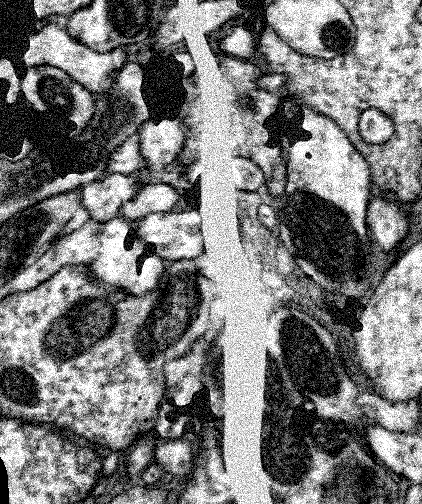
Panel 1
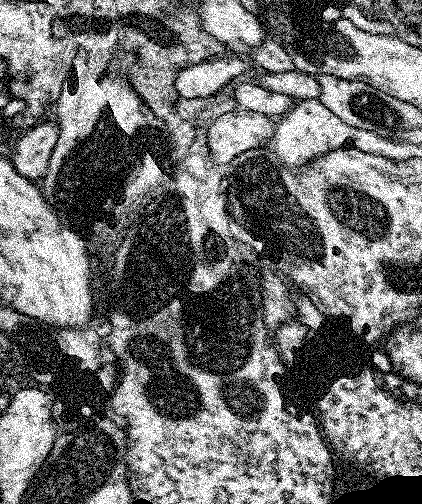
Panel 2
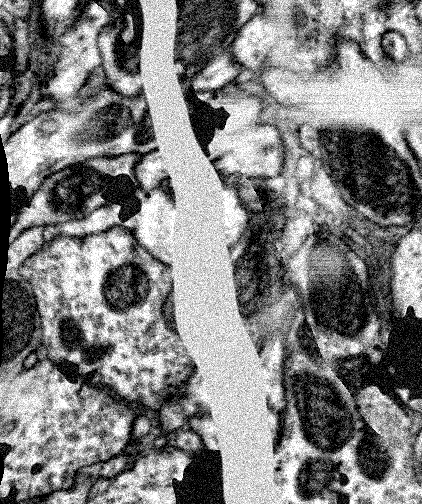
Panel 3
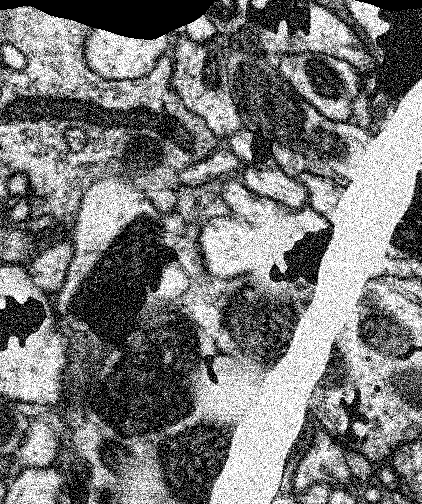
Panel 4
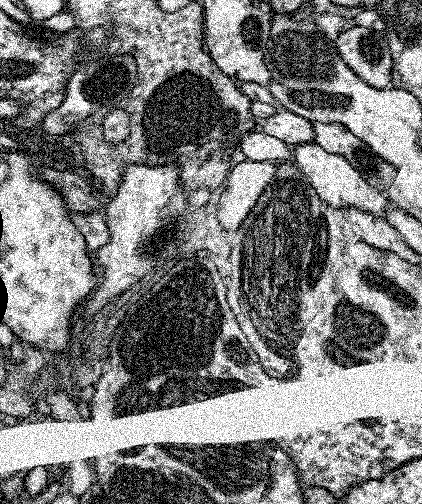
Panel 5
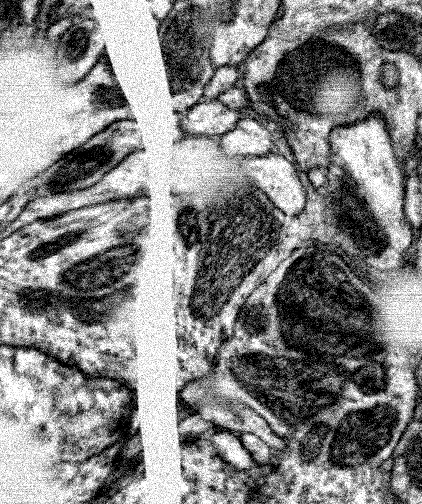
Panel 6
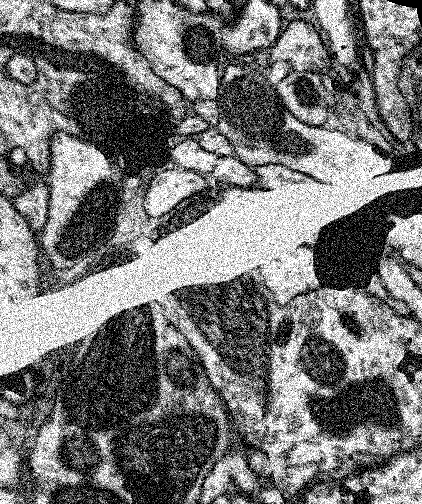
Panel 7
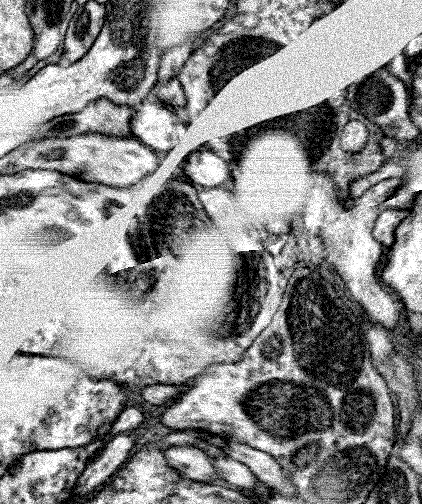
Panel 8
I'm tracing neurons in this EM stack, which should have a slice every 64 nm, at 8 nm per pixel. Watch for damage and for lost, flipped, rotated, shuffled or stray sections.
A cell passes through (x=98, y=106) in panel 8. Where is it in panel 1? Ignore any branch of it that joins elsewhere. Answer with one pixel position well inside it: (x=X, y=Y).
(x=17, y=244)

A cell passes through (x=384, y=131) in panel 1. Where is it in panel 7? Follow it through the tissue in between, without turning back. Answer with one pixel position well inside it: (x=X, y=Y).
(x=22, y=70)

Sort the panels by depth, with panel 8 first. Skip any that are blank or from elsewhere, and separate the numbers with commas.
8, 5, 6, 7, 4, 2, 3, 1

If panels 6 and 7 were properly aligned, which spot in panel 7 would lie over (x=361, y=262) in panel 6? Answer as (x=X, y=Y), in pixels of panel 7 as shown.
(x=81, y=263)

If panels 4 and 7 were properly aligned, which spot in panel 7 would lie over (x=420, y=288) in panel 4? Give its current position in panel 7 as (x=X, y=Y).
(x=351, y=300)

